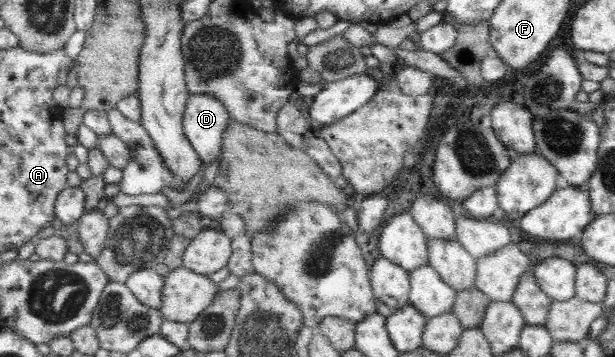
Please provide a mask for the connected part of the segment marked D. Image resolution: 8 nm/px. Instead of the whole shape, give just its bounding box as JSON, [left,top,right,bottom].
[184,93,232,166]

